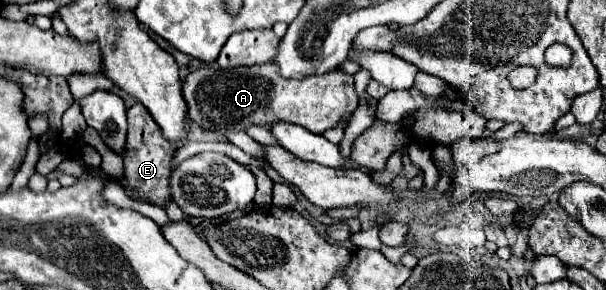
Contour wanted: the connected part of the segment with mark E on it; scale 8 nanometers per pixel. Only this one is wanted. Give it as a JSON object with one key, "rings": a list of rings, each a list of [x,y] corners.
{"rings":[[[140,102],[128,108],[126,116],[128,116],[128,134],[126,134],[126,152],[124,152],[124,176],[114,178],[114,182],[118,182],[126,190],[126,194],[132,196],[134,200],[166,208],[170,202],[168,178],[176,148],[162,136],[160,126],[154,122],[150,112]]]}

